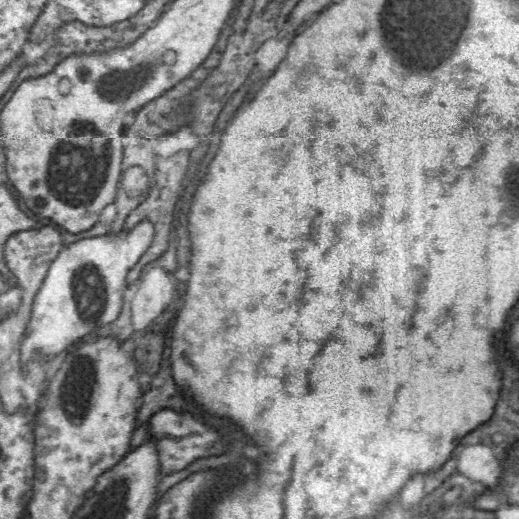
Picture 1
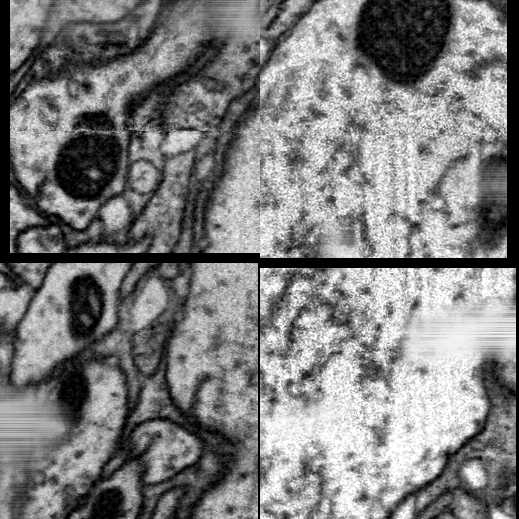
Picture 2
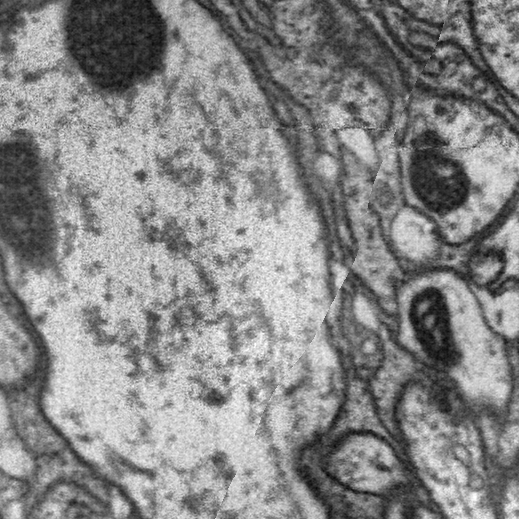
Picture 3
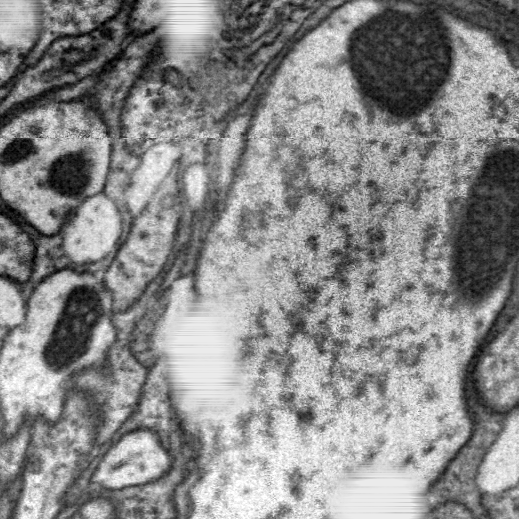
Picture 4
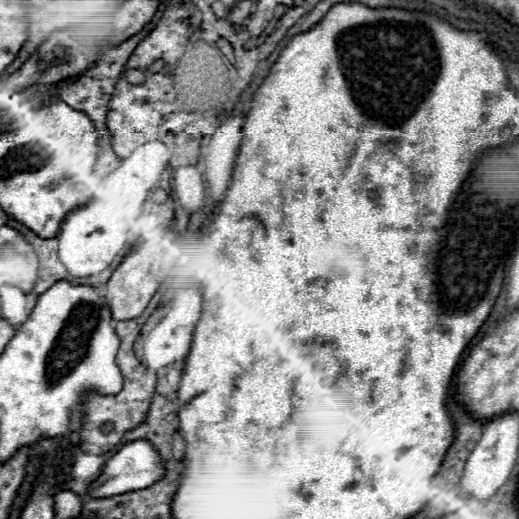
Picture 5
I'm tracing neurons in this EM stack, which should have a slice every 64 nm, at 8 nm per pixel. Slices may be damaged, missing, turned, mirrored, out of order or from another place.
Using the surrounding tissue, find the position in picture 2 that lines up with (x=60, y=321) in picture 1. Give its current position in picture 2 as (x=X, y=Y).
(x=58, y=324)

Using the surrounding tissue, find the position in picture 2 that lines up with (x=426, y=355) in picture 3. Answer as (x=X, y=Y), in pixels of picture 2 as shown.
(x=86, y=348)

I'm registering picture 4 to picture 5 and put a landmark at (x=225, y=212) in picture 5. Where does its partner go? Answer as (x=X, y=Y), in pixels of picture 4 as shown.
(x=231, y=217)

